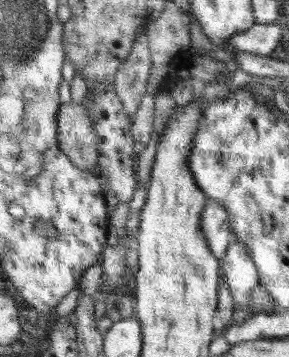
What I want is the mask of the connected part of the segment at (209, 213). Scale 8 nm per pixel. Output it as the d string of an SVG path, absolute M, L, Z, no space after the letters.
M205 200L199 218L199 232L203 234L215 258L223 258L231 244L231 228L227 228L227 218L229 214L223 210L221 204L215 204L213 200Z

